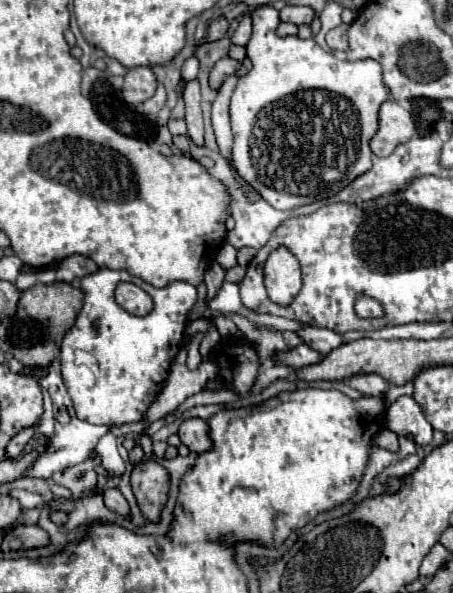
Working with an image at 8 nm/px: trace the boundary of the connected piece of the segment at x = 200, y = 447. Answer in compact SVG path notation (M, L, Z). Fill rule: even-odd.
M189 418L179 428L181 442L195 454L207 452L213 446L213 440L209 438L209 424L201 418Z

